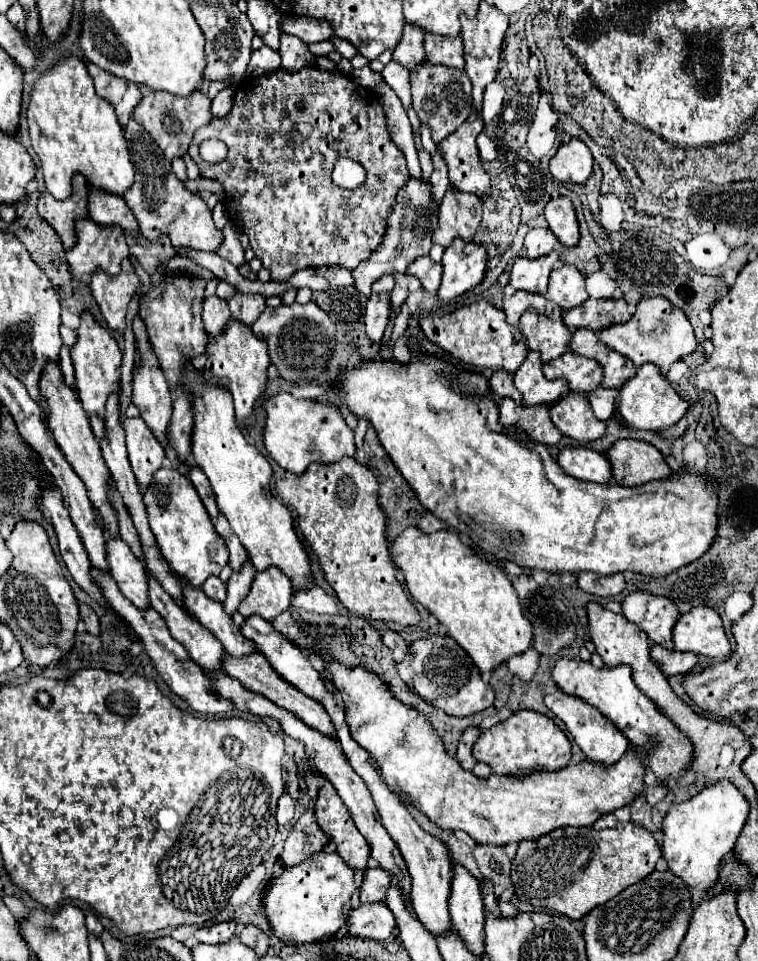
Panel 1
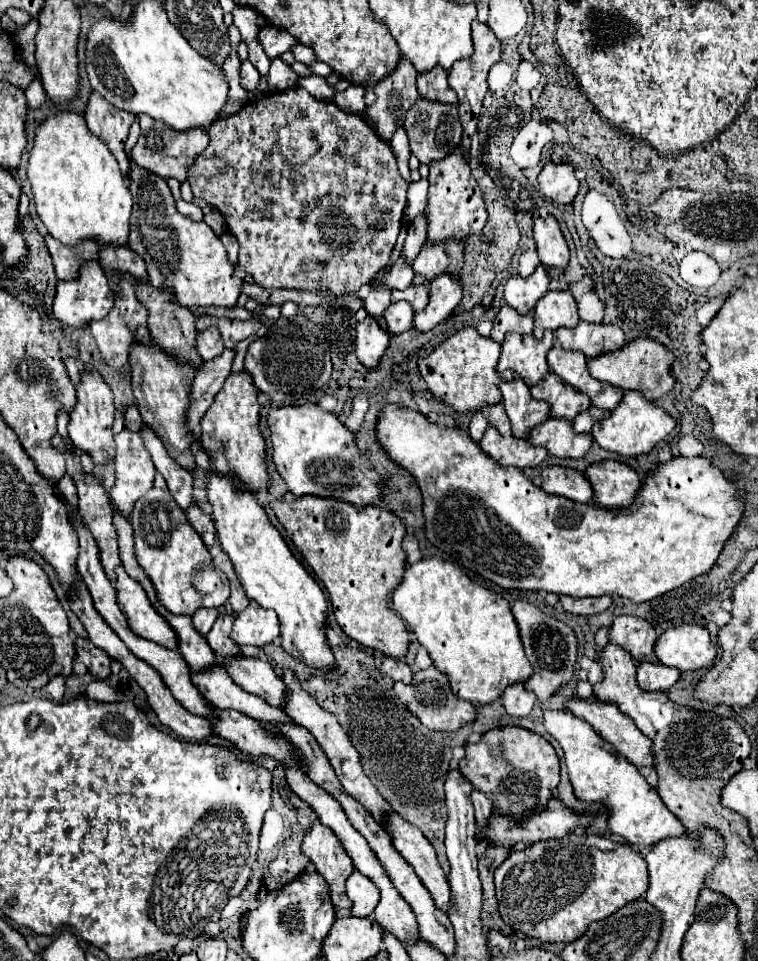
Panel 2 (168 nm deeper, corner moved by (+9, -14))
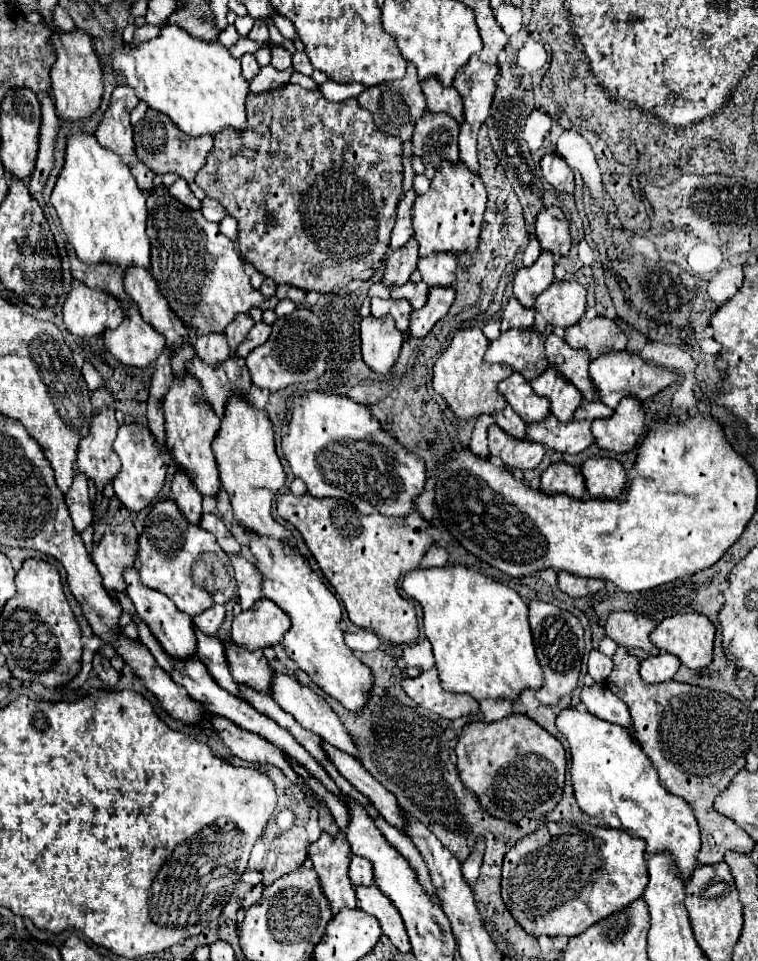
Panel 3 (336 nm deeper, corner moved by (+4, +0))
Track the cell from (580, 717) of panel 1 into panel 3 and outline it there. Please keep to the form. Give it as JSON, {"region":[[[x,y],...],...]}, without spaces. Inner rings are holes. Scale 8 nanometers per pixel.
{"region":[[[575,708],[559,714],[557,730],[569,742],[573,796],[579,808],[591,818],[603,818],[609,828],[643,838],[647,842],[647,854],[669,854],[675,860],[677,876],[689,882],[689,876],[697,868],[701,846],[693,810],[683,798],[665,790],[651,760],[631,738],[629,730]]]}

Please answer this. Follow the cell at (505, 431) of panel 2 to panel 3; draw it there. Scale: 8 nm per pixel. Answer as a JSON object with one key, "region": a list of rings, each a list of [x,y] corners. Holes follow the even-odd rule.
{"region":[[[505,406],[505,410],[497,412],[493,418],[495,418],[495,424],[497,424],[501,430],[505,430],[509,436],[519,438],[519,440],[525,438],[525,428],[527,428],[527,424],[521,422],[521,418],[513,412],[511,406]]]}

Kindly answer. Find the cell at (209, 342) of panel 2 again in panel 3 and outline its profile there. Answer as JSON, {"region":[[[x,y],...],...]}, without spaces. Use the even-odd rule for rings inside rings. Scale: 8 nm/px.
{"region":[[[211,332],[207,336],[197,336],[195,352],[209,366],[219,366],[221,362],[225,362],[231,356],[231,350],[227,346],[227,338],[217,332]]]}

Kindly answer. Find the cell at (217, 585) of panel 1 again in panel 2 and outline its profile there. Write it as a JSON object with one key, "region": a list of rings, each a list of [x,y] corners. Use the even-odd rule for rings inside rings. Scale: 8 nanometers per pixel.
{"region":[[[198,608],[196,612],[194,612],[194,616],[192,616],[192,620],[194,620],[194,628],[200,632],[200,634],[208,634],[210,632],[210,628],[212,628],[212,624],[216,622],[216,616],[218,616],[218,608]]]}

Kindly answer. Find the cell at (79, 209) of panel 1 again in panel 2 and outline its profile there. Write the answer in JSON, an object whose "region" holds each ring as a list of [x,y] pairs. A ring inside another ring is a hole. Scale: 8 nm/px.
{"region":[[[44,234],[44,242],[52,254],[58,280],[76,278],[82,260],[98,258],[98,248],[94,240],[84,240],[84,244],[76,244],[76,248],[72,248],[72,246],[60,244],[60,240],[56,240],[54,236]]]}

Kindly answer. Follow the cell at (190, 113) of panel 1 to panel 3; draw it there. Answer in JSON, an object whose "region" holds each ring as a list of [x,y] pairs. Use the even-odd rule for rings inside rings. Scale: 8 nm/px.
{"region":[[[149,108],[147,114],[133,126],[133,138],[135,138],[135,152],[137,158],[153,170],[157,176],[163,176],[167,172],[179,174],[189,184],[195,180],[195,174],[205,166],[205,158],[213,148],[213,136],[201,136],[201,138],[189,138],[177,126],[161,112]]]}

